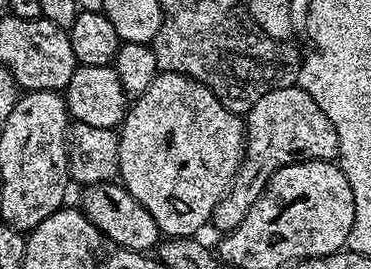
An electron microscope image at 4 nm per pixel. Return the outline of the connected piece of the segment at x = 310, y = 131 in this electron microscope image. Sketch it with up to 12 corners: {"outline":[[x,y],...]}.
{"outline":[[297,84],[245,116],[243,163],[211,213],[237,228],[271,175],[335,160],[329,116]]}

